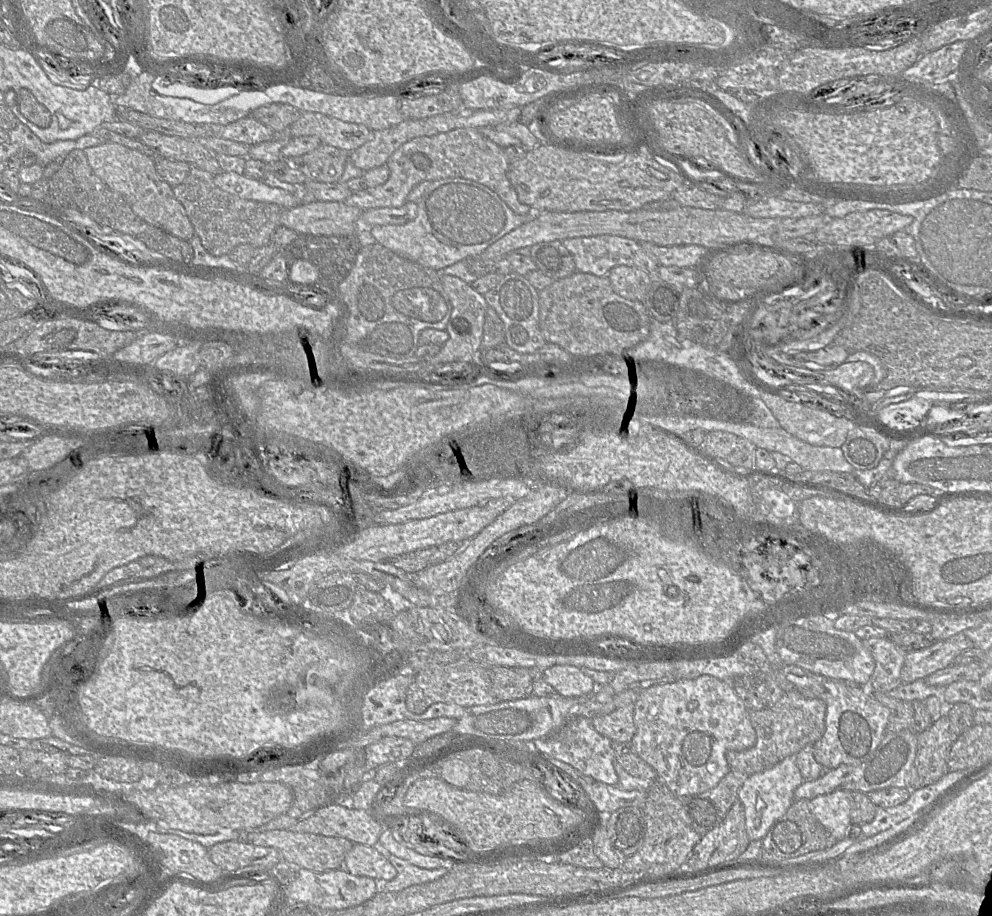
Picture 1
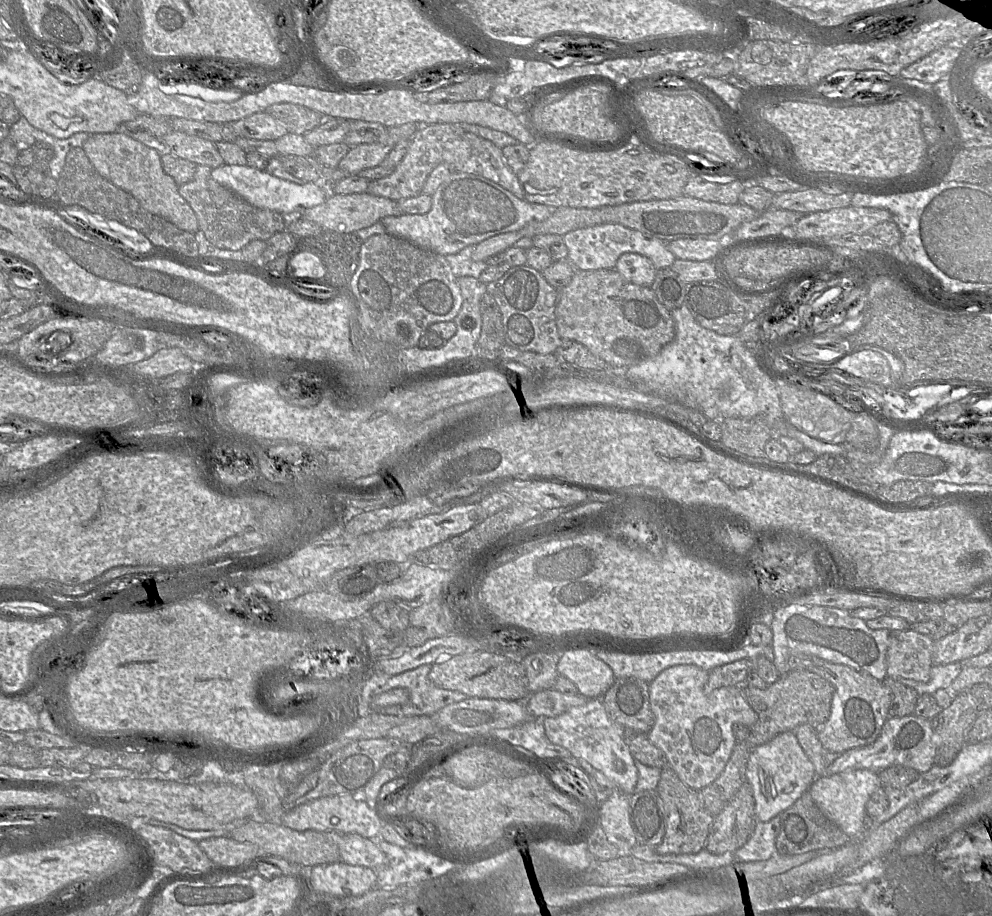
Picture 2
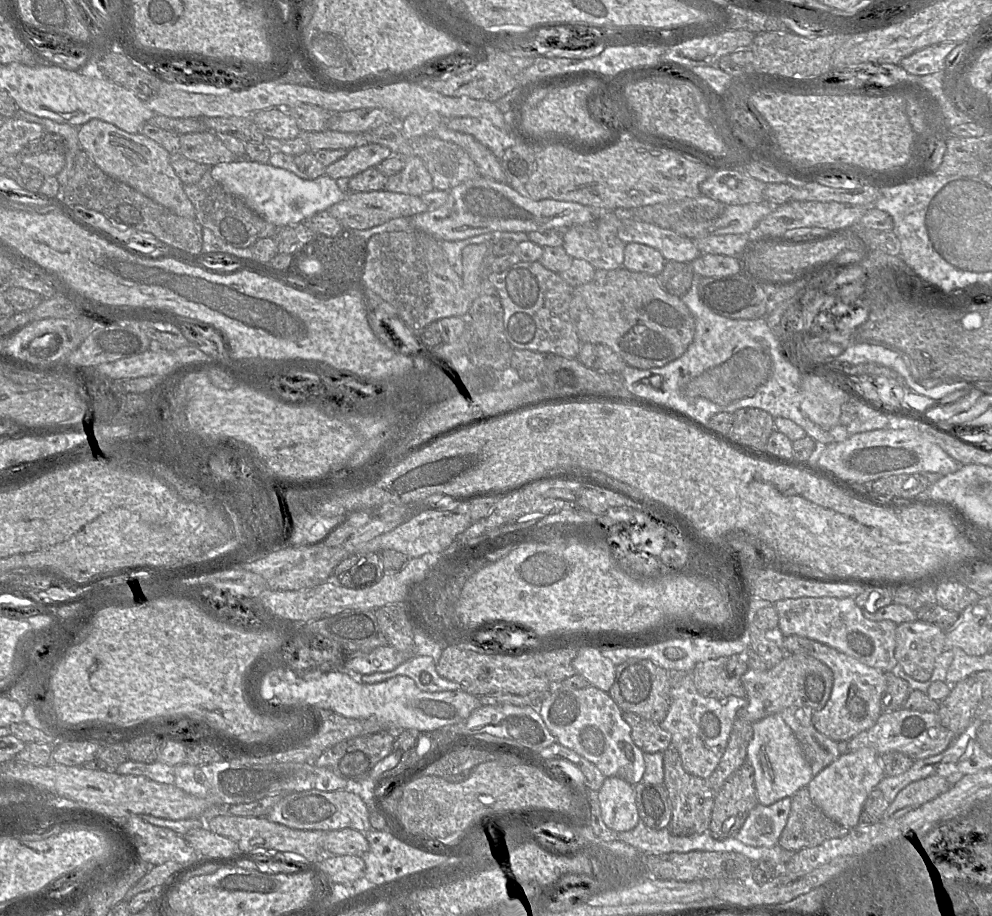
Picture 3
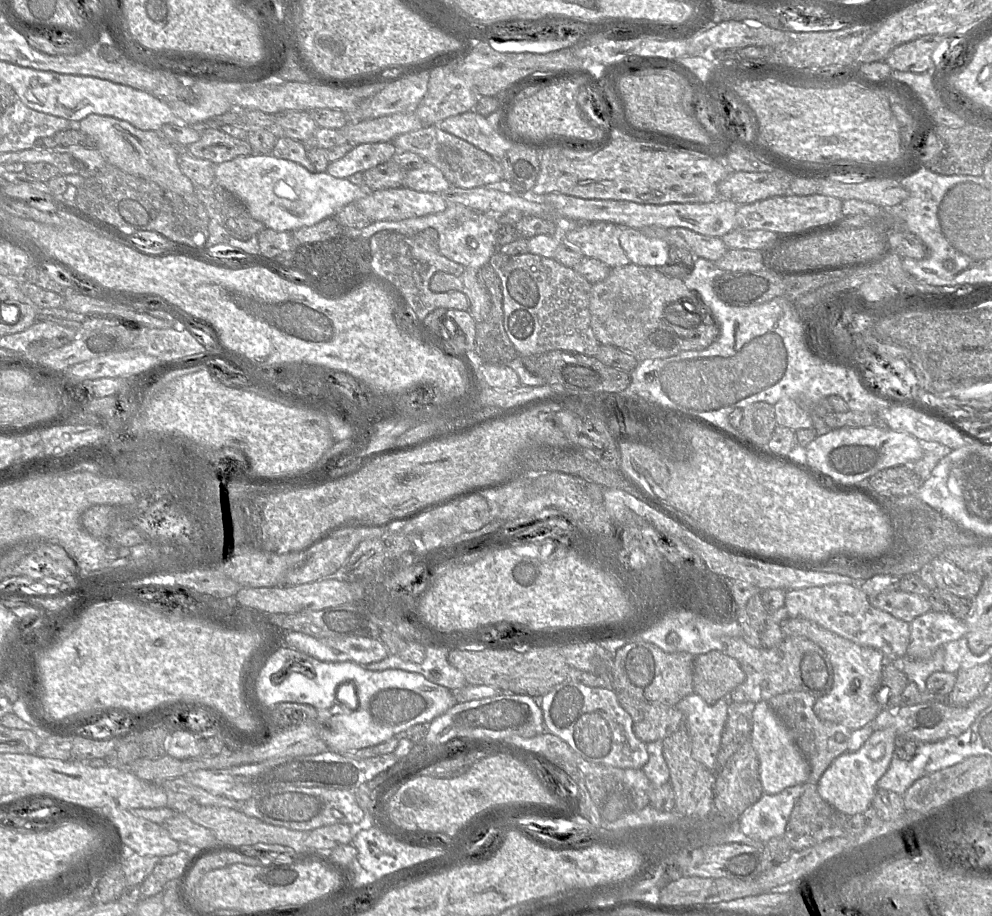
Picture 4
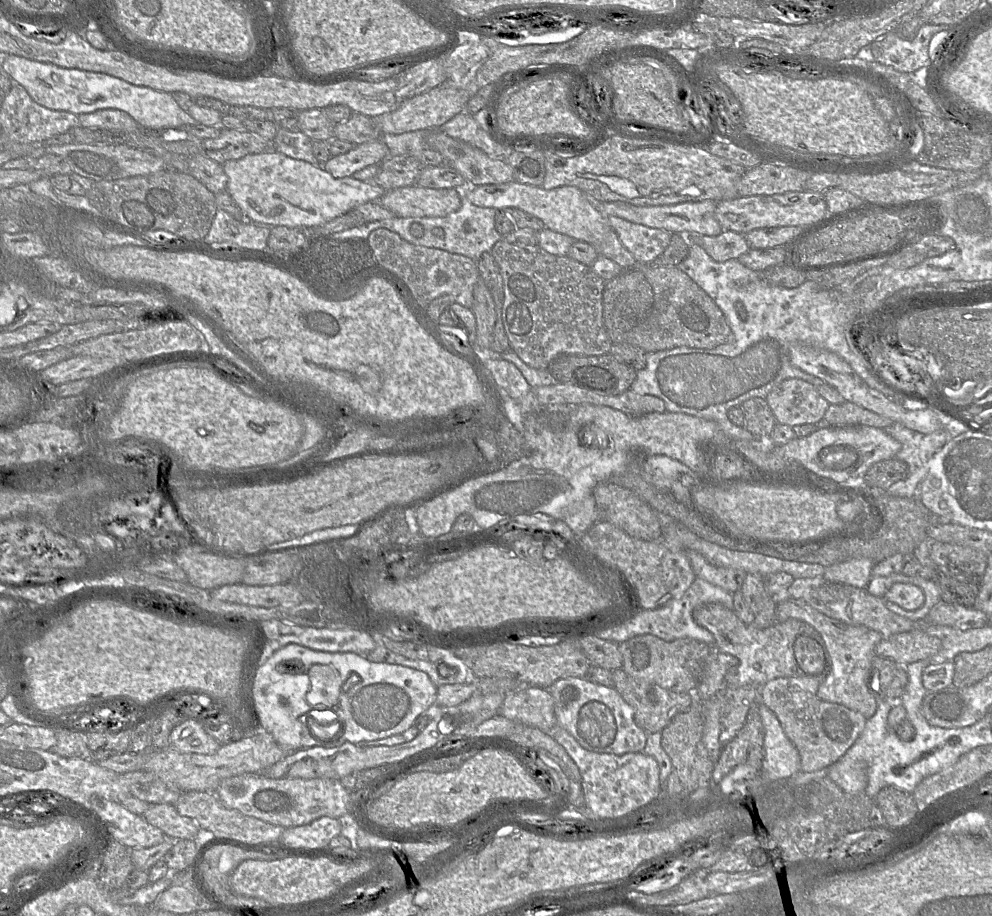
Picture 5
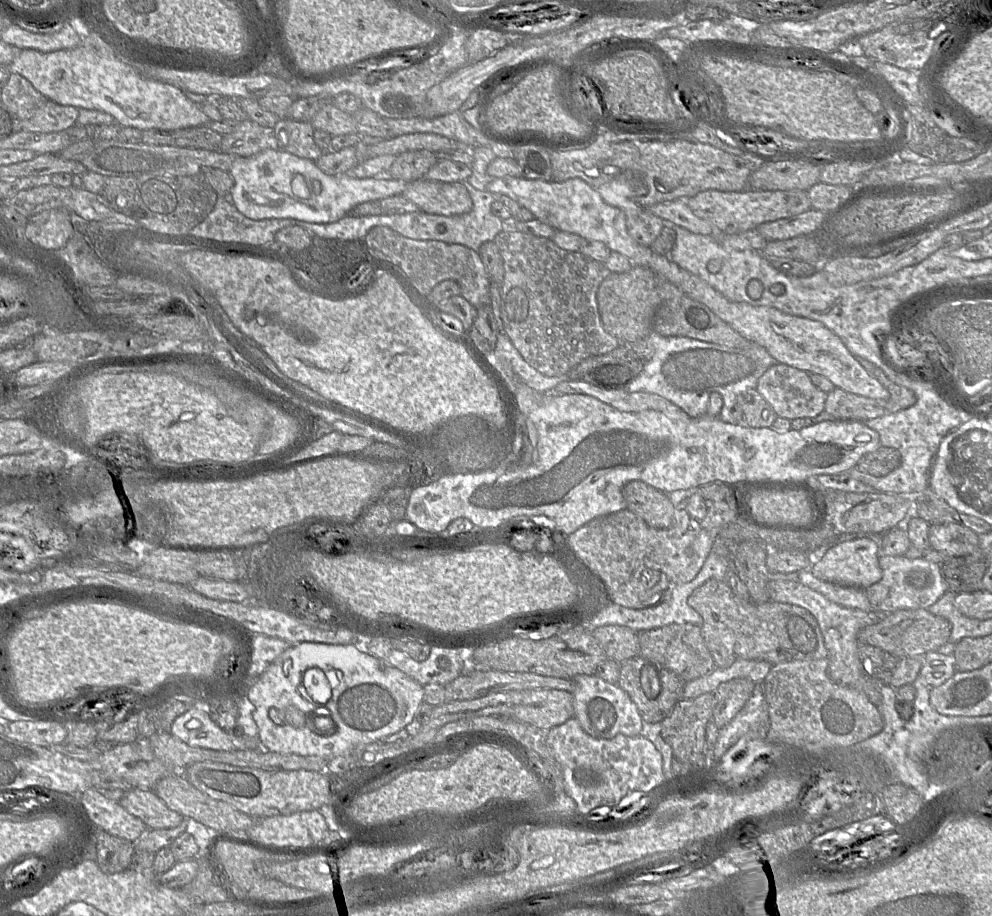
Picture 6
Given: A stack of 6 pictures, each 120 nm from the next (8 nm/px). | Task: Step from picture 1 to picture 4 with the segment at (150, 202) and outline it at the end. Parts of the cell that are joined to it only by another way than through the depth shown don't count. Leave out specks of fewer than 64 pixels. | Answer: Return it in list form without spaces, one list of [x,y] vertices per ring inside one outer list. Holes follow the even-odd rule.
[[[90,114],[79,122],[79,130],[94,139],[95,148],[107,164],[121,171],[155,182],[177,194],[194,194],[195,186],[181,171],[178,164],[179,148],[165,136],[135,128],[126,121],[110,116]]]

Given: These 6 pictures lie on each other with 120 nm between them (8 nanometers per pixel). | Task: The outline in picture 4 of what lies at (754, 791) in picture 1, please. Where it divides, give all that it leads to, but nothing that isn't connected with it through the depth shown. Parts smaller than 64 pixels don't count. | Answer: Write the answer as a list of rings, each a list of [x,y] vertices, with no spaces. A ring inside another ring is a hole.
[[[767,701],[755,704],[750,742],[759,760],[759,775],[763,793],[778,794],[787,787],[808,782],[810,765],[806,757],[795,743],[785,723]]]

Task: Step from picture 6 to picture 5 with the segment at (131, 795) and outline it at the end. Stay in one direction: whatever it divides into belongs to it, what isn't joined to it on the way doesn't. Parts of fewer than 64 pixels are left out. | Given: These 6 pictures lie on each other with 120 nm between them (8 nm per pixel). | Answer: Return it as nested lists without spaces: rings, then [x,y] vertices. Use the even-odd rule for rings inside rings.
[[[150,804],[143,817],[174,840],[194,840],[200,829],[193,819],[180,815],[174,804]]]

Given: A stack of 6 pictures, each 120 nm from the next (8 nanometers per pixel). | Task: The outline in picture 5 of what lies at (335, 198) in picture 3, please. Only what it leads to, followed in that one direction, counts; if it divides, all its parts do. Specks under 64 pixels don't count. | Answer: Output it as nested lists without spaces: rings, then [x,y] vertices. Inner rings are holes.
[[[272,148],[259,154],[226,161],[222,166],[228,177],[226,190],[245,218],[255,224],[269,227],[286,226],[292,229],[311,231],[361,204],[378,201],[386,192],[373,181],[360,181],[352,176],[335,178],[323,166],[313,166],[308,162],[290,158]]]

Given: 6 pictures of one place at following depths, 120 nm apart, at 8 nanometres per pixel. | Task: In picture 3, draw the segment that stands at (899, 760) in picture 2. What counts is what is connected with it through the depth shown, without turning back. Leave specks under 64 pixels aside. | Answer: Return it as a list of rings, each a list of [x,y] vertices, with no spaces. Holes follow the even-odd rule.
[[[901,708],[882,713],[874,726],[848,741],[848,751],[871,748],[882,756],[901,752],[912,760],[921,760],[943,752],[954,738],[955,735],[941,724],[937,713]]]

